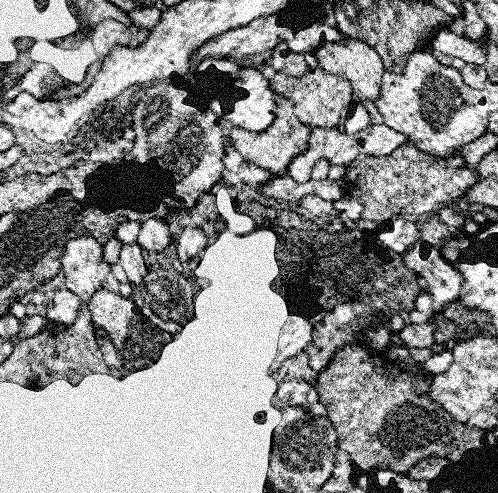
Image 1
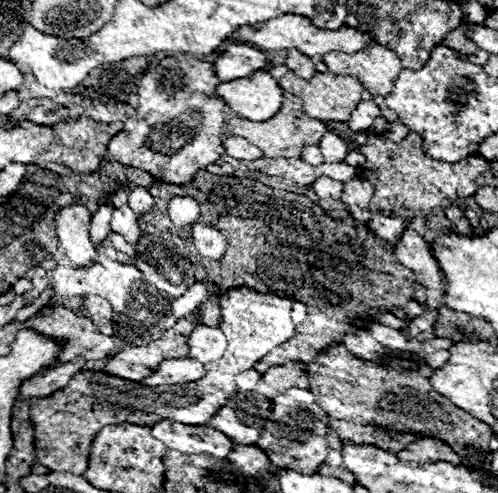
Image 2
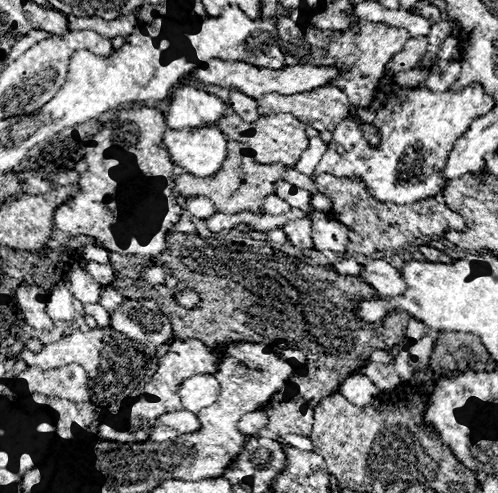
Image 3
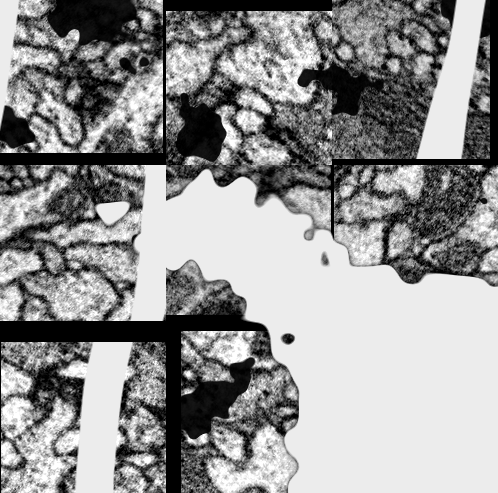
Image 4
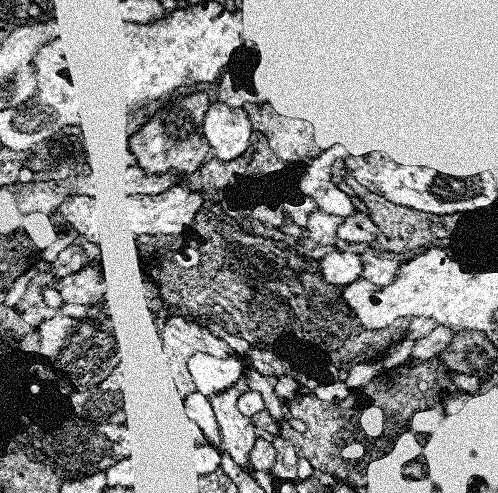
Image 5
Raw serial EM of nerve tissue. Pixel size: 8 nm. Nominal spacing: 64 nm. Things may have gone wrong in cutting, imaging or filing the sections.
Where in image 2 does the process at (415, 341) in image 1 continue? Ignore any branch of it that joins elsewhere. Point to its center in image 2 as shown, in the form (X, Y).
(422, 328)

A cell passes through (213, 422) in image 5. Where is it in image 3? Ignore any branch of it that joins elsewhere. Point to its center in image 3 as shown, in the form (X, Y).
(171, 424)

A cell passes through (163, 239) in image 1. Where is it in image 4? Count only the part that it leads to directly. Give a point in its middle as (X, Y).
(249, 122)

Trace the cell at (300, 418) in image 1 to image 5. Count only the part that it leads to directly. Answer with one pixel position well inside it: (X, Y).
(285, 467)

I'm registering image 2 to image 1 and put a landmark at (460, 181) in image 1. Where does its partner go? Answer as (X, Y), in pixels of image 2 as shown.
(469, 178)

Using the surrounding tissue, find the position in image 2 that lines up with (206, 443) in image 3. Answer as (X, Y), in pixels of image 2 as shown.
(211, 393)

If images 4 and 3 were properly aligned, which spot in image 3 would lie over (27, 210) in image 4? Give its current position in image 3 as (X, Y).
(208, 48)

